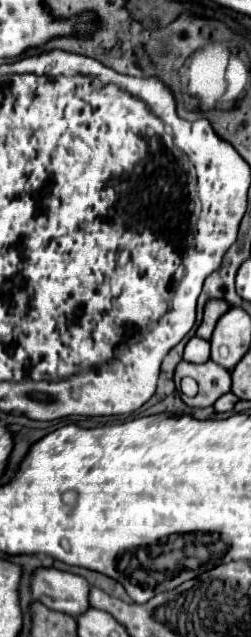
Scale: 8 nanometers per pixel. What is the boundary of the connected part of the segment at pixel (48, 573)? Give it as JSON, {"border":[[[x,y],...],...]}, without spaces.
{"border":[[[38,568],[30,578],[32,598],[50,610],[80,616],[88,608],[88,582],[72,572],[56,568]]]}

